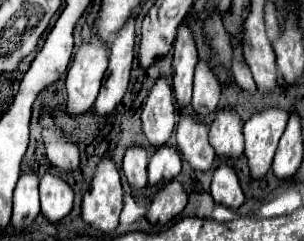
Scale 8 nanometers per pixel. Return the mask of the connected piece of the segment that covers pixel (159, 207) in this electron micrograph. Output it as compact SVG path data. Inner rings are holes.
M170 181L152 199L146 219L152 225L166 225L186 207L186 203L188 203L188 195L182 189L182 185L178 181Z

